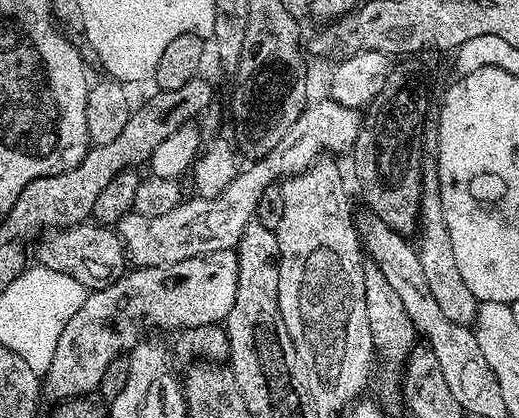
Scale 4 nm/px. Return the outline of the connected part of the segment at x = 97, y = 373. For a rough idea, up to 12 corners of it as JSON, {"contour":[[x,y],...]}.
{"contour":[[237,252],[137,267],[89,291],[43,376],[64,401],[161,331],[220,324]]}

